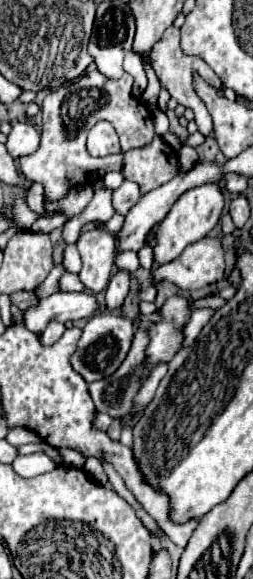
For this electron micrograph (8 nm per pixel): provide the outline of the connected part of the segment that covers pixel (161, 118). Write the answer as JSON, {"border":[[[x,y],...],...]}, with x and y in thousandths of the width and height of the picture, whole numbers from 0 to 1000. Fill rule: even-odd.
{"border":[[[625,190],[605,200],[613,228],[625,235],[644,235],[668,223],[668,207],[652,193]]]}

